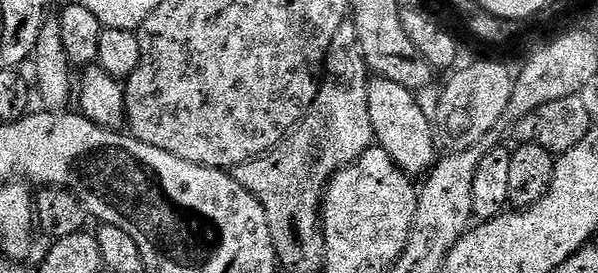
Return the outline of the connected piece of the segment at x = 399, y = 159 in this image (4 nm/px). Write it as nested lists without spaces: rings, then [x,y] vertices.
[[[378,77],[372,78],[367,85],[367,109],[369,111],[369,121],[371,122],[371,134],[374,142],[389,153],[393,162],[408,176],[422,176],[436,162],[437,159],[437,139],[431,136],[432,120],[427,120],[427,115],[415,104],[416,96],[410,91],[406,91],[401,85],[397,85],[388,79]]]

